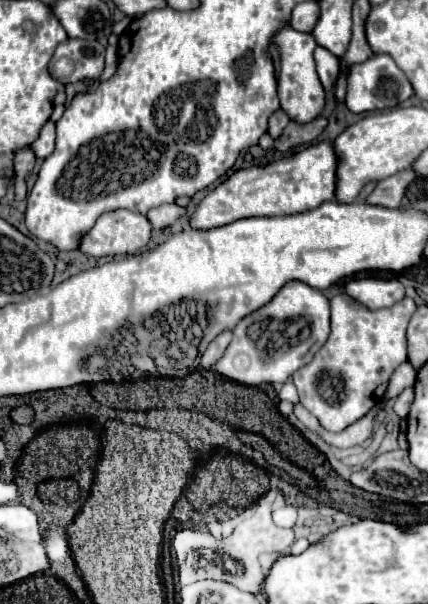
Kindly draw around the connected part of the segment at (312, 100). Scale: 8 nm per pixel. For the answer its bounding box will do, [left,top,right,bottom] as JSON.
[271,24,325,122]

